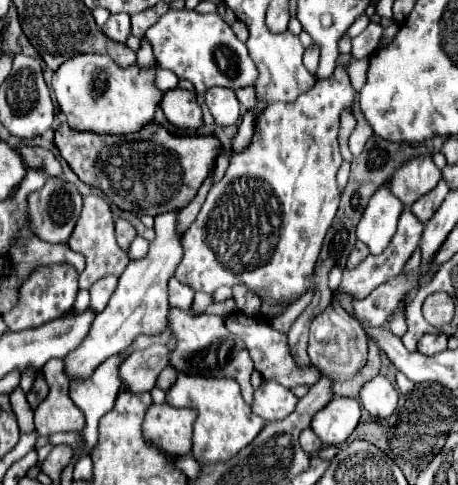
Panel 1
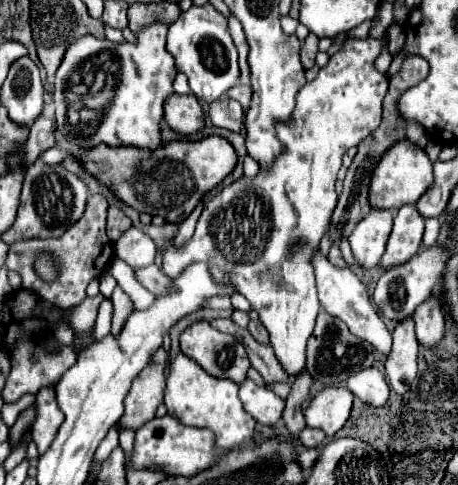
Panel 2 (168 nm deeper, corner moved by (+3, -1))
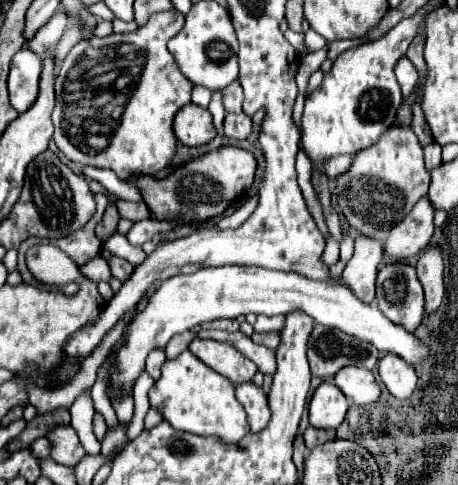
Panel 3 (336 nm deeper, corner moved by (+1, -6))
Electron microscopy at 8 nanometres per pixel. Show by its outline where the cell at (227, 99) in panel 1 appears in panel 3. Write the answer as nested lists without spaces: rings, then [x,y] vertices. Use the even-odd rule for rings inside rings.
[[[227,113],[223,121],[223,133],[229,139],[247,139],[253,131],[251,117],[245,113]]]

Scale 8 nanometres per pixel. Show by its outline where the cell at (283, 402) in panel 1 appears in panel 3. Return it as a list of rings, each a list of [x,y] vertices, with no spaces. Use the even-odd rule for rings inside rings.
[[[249,381],[249,383],[237,385],[235,395],[247,411],[247,421],[251,425],[251,433],[265,429],[271,419],[271,411],[269,411],[267,395],[263,393],[263,389],[259,385],[255,385],[253,381]]]

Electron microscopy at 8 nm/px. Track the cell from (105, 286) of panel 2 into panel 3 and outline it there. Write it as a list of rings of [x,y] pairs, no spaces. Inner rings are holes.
[[[97,255],[95,259],[91,259],[89,263],[86,263],[82,267],[79,267],[80,273],[83,276],[86,275],[88,277],[88,272],[90,272],[89,276],[91,278],[91,272],[92,272],[94,280],[96,281],[103,280],[108,282],[112,274],[111,274],[109,265],[106,262],[107,261],[102,256]],[[85,271],[86,271],[86,274],[85,274]]]

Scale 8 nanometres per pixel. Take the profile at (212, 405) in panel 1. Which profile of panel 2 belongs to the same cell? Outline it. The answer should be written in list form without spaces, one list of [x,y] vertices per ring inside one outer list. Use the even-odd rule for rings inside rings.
[[[177,354],[167,364],[167,388],[165,388],[165,406],[173,418],[195,428],[209,428],[215,434],[219,448],[235,448],[237,444],[251,440],[255,432],[255,420],[243,410],[239,402],[239,384],[227,378],[215,378],[207,374],[199,364],[195,364],[185,354]]]

